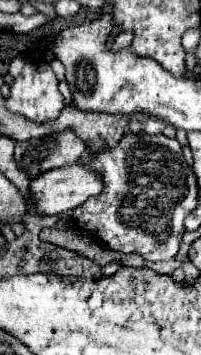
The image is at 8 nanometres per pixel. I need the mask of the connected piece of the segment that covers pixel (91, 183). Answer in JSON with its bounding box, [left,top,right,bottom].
[29,164,103,216]

